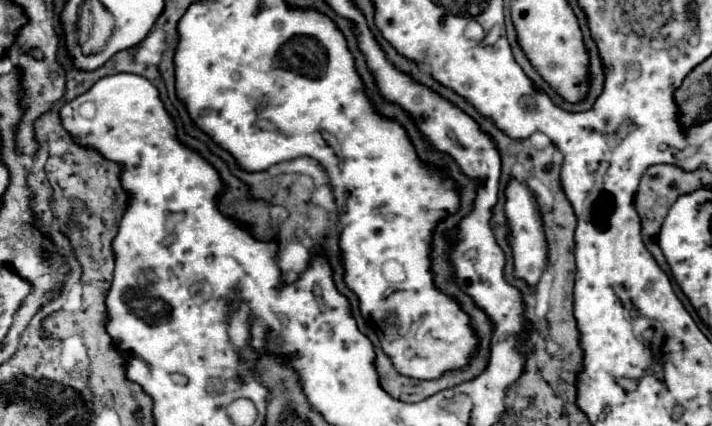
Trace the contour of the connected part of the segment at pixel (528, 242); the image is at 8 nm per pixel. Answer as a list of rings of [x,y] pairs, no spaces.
[[[510,179],[506,189],[504,189],[506,201],[504,201],[504,215],[510,227],[508,233],[508,243],[512,249],[512,257],[514,257],[514,277],[522,279],[528,287],[536,287],[542,271],[546,267],[548,261],[548,253],[546,253],[546,241],[544,241],[544,231],[542,231],[542,219],[538,215],[538,205],[536,205],[536,195],[532,193],[532,189],[526,183],[520,183],[518,179]]]

